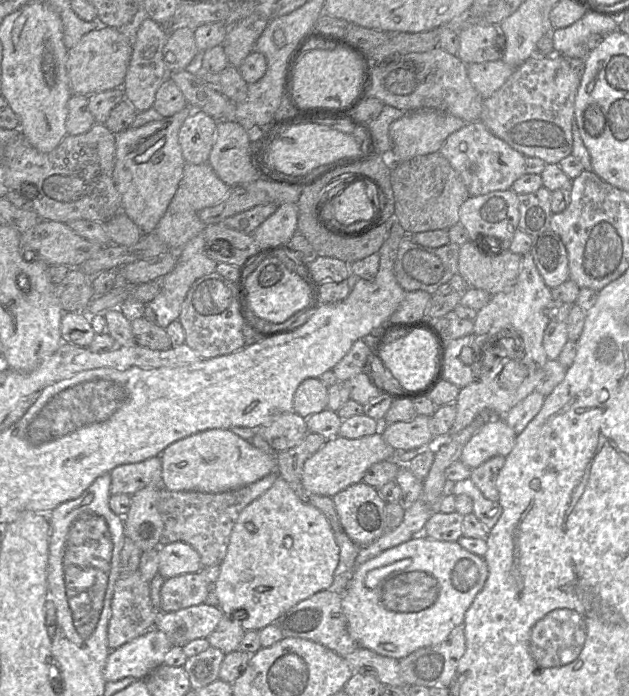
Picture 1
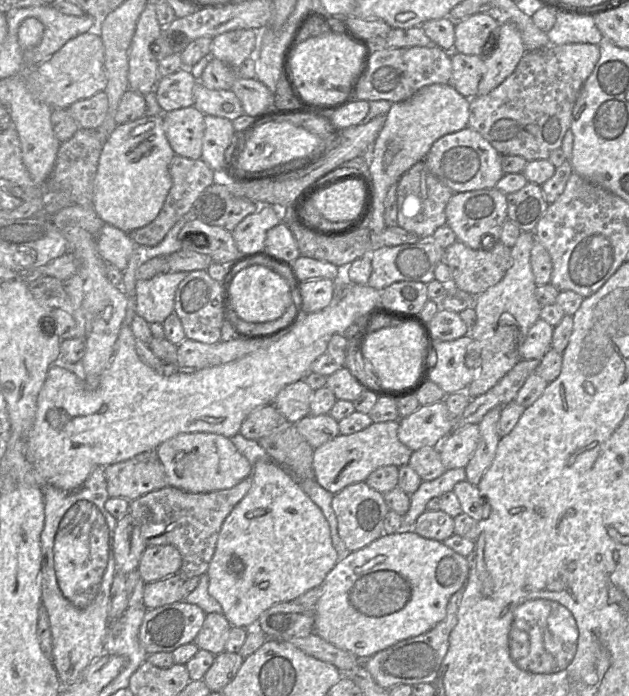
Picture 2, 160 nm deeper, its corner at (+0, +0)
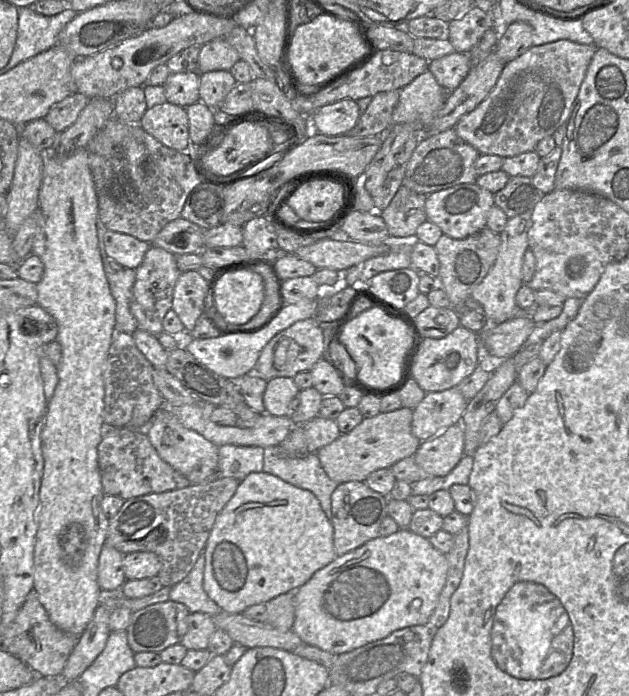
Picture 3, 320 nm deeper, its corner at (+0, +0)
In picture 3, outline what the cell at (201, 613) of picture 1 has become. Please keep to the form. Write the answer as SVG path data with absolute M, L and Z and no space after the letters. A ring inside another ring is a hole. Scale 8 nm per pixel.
M171 600L138 610L126 629L129 647L134 653L160 653L179 643L189 613L185 605Z

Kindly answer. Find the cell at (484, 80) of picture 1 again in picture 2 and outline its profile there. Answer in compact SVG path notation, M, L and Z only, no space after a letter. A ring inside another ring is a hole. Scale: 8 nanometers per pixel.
M450 52L452 62L451 86L462 96L477 96L478 84L484 74L484 57Z

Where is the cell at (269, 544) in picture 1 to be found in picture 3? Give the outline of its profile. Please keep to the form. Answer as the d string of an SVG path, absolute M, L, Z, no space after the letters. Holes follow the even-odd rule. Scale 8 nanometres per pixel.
M253 472L240 482L232 498L216 517L205 546L203 588L223 612L241 614L250 606L266 603L301 587L336 556L334 529L316 496L275 475Z

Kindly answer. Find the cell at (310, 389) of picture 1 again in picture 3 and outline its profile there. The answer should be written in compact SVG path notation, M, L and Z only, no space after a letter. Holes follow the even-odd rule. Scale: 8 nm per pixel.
M277 377L268 380L263 395L265 413L289 417L296 408L300 391L293 378Z

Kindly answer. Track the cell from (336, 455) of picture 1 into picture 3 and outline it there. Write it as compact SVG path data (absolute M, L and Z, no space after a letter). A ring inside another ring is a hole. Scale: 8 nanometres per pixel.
M401 407L391 412L365 418L352 431L341 434L316 454L329 478L338 484L349 481L365 482L367 476L379 469L390 468L396 462L413 456L420 446L411 429L413 409Z

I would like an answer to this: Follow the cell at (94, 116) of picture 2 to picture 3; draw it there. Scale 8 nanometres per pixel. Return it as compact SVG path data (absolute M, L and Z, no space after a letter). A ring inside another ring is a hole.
M74 92L53 104L44 119L59 133L70 127L78 118L90 98Z

